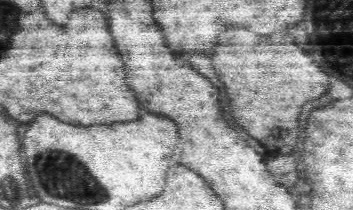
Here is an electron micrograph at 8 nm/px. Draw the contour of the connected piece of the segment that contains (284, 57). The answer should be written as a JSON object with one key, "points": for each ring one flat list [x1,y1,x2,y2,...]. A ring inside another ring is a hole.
{"points":[[226,26,218,34,216,46,212,46,212,60,216,74,220,74,224,82,224,90,228,90,228,102,232,102,232,110,236,110,238,124,260,140,272,156,296,154,296,146,300,146,300,130,296,130,296,126,300,126,300,108,308,98,316,98,328,88,328,76,318,62,298,48,296,42,260,42,252,30,244,30,242,26]]}

